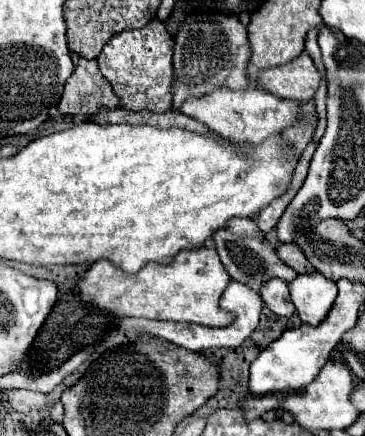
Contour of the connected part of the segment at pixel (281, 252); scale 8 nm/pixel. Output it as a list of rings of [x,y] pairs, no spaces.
[[[295,243],[277,245],[275,251],[277,251],[277,255],[279,255],[291,269],[295,269],[297,273],[309,273],[309,271],[313,271],[313,265],[305,259],[305,255],[301,255],[301,251],[295,247]]]

